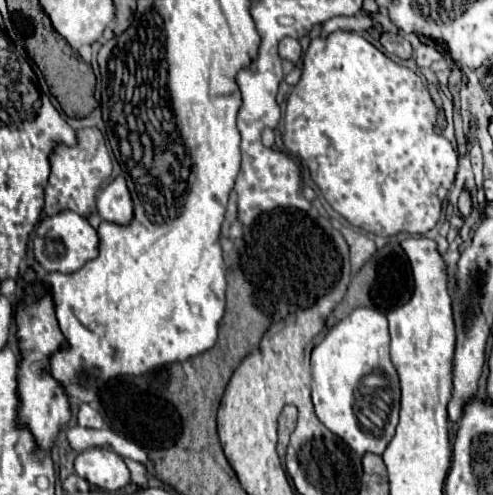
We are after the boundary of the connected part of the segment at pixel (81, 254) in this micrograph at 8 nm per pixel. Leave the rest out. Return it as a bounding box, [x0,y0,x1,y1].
[33,211,99,273]

